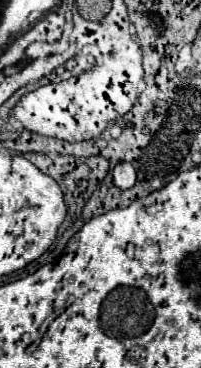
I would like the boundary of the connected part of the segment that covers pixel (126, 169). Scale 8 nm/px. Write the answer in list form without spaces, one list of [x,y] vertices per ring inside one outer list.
[[[121,162],[113,168],[113,186],[119,190],[129,190],[137,182],[137,172],[129,162]]]

